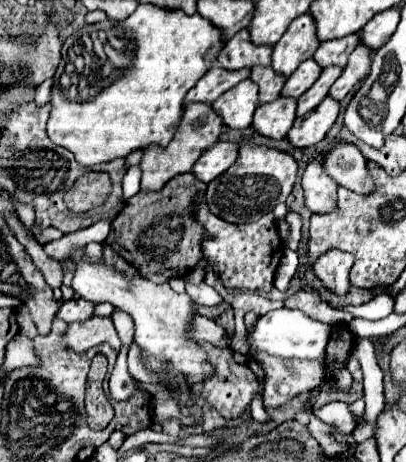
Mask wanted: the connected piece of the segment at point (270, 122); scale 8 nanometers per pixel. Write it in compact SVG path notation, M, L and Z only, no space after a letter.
M279 96L273 102L257 106L255 116L253 116L253 128L263 136L279 140L293 126L297 118L295 110L297 110L297 98Z

